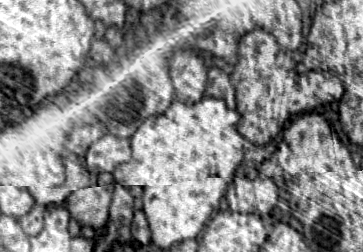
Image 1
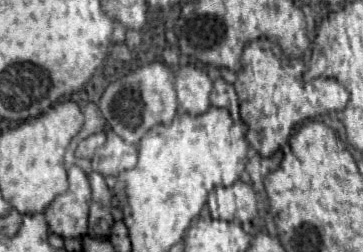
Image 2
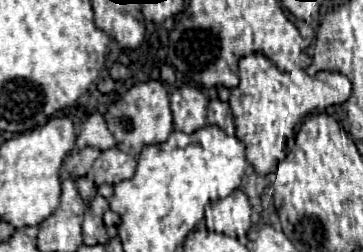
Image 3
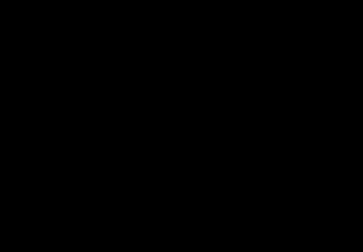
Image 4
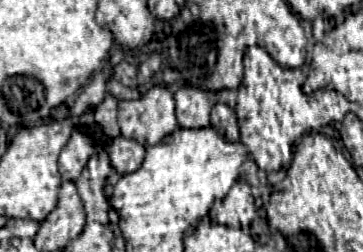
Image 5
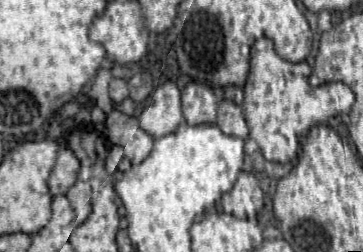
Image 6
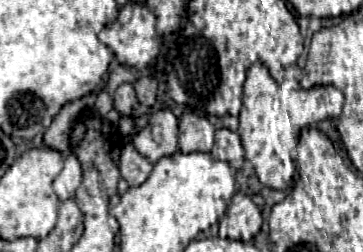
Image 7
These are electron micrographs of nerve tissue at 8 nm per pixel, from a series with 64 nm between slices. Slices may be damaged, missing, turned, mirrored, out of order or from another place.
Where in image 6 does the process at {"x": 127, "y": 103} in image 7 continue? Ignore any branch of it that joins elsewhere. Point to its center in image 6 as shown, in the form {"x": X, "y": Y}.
{"x": 118, "y": 89}

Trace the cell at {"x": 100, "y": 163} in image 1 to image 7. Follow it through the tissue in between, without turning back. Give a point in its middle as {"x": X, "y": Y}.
{"x": 134, "y": 168}

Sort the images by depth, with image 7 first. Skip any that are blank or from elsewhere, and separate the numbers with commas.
7, 6, 5, 3, 2, 1

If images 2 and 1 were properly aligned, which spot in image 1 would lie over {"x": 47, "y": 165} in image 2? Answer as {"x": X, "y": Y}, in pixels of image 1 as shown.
{"x": 41, "y": 159}

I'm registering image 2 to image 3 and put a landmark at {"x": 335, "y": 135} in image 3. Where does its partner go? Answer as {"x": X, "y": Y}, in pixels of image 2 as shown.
{"x": 331, "y": 146}

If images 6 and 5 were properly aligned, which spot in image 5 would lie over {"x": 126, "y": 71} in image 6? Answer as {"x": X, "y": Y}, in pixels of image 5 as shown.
{"x": 133, "y": 60}

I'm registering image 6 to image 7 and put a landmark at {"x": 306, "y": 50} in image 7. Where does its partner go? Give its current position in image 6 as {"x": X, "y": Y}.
{"x": 315, "y": 50}

